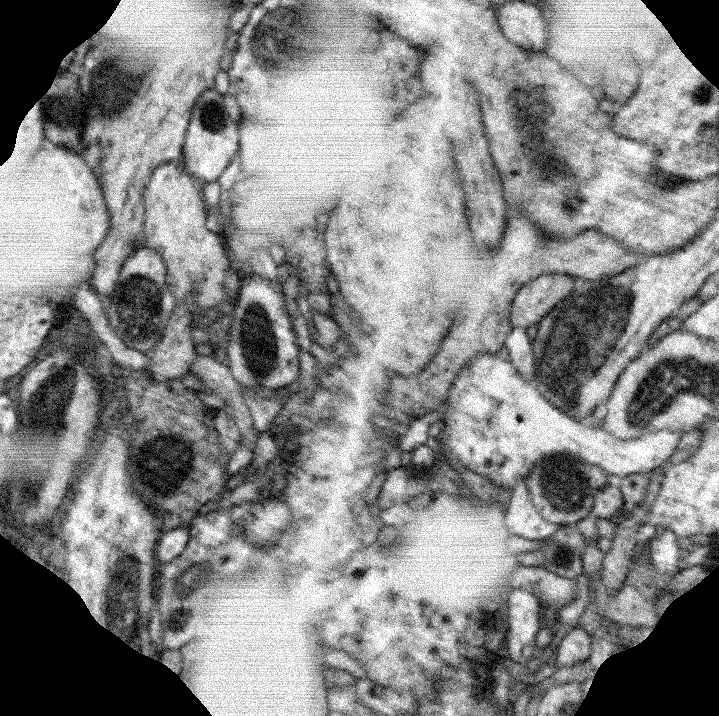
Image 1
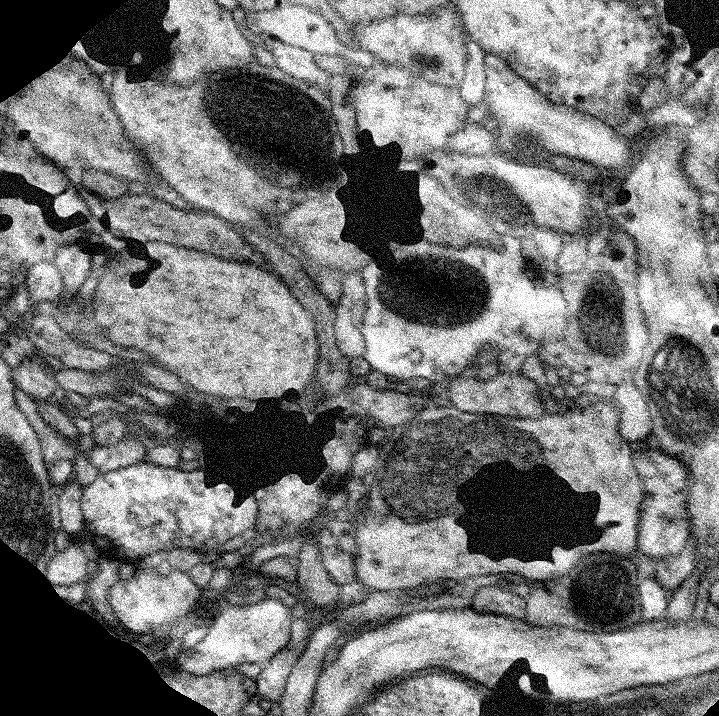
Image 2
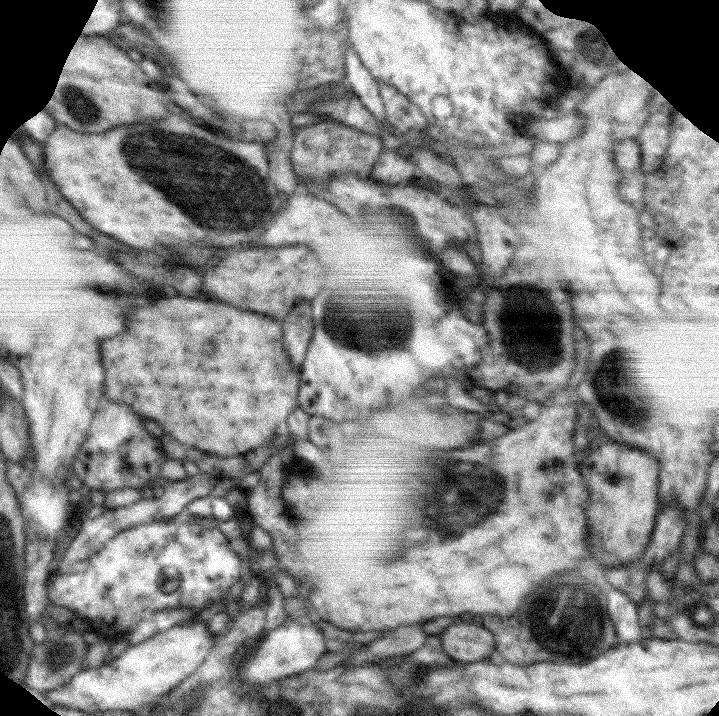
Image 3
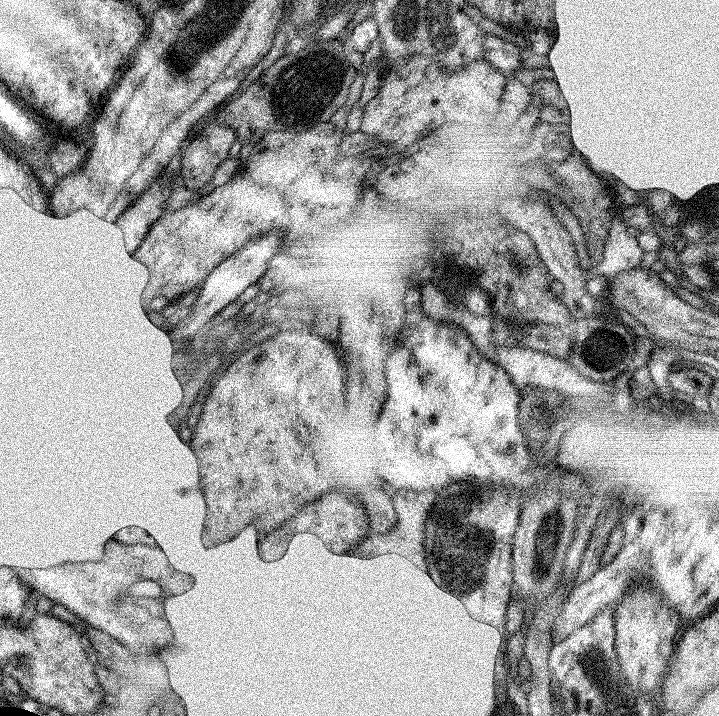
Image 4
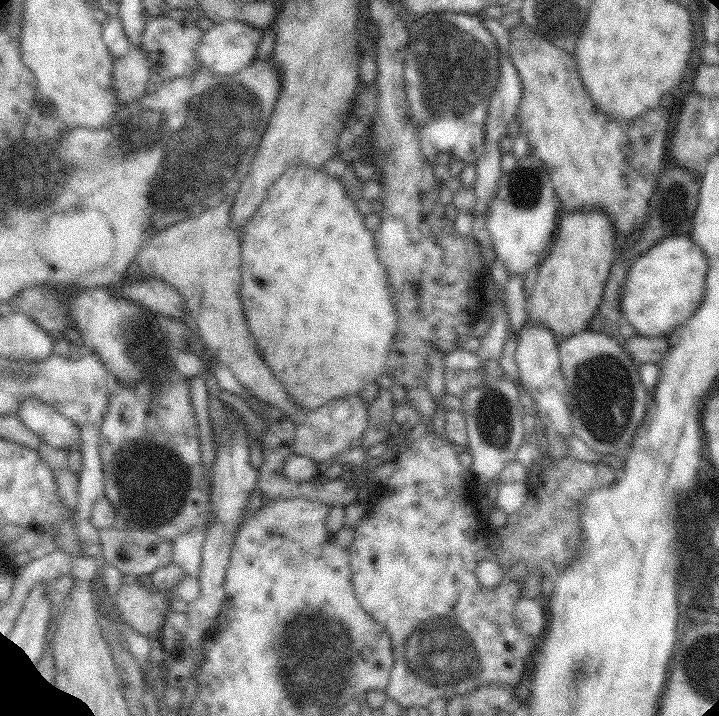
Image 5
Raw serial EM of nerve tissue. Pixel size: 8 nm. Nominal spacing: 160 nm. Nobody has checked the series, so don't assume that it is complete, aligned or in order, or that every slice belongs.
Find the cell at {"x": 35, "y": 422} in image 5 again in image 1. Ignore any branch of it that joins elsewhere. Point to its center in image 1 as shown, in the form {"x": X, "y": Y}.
{"x": 499, "y": 422}

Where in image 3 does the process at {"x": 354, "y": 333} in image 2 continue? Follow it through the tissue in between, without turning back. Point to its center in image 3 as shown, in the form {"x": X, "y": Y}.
{"x": 298, "y": 327}

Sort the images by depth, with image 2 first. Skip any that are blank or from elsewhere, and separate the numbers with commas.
2, 3, 4, 1, 5

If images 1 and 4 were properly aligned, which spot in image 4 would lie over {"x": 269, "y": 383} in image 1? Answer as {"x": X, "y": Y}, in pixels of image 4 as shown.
{"x": 296, "y": 206}

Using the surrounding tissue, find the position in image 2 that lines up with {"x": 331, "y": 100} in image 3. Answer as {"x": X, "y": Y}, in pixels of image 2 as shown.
{"x": 420, "y": 42}

